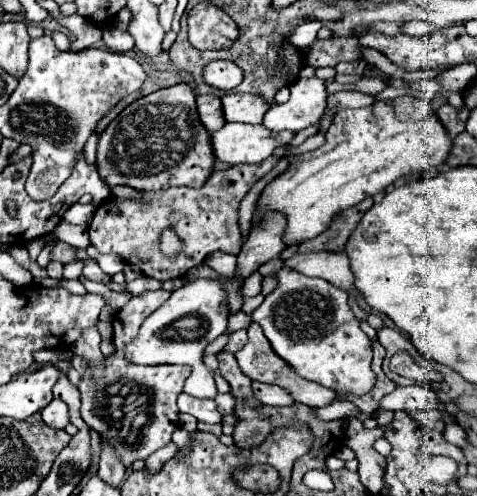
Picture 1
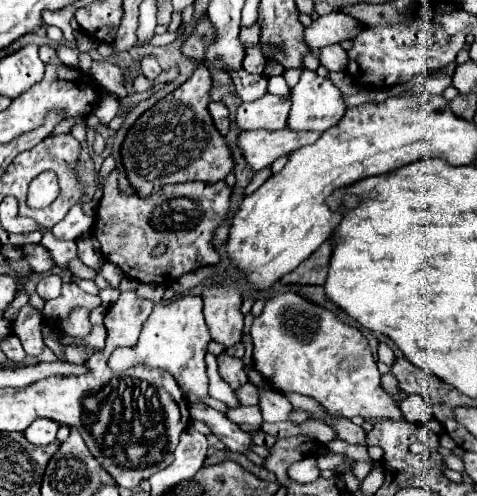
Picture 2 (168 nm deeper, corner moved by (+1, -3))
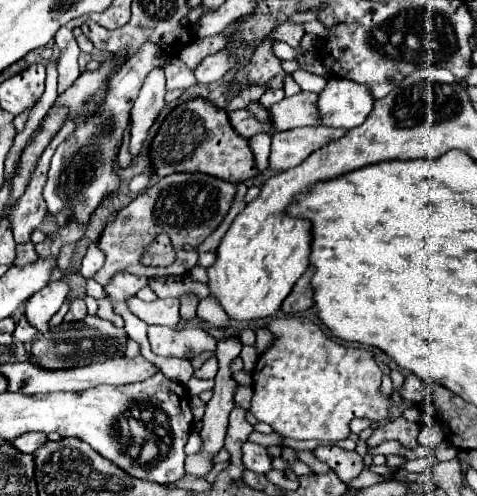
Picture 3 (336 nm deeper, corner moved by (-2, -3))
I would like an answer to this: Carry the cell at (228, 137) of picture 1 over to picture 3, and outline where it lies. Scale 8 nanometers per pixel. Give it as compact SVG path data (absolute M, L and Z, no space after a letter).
M307 126L293 128L287 132L275 132L269 156L271 170L289 170L301 164L309 154L343 138L347 130L337 130L329 126Z

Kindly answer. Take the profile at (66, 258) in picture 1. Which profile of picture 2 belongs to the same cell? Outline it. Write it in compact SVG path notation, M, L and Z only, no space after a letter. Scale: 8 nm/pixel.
M28 244L22 248L22 252L34 272L50 272L54 268L54 258L42 244Z

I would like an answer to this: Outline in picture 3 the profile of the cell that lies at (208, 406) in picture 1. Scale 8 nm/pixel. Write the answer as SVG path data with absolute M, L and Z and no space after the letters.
M251 442L243 444L243 464L247 470L259 472L259 474L267 474L273 470L271 458L267 456L267 450L263 446L251 444Z

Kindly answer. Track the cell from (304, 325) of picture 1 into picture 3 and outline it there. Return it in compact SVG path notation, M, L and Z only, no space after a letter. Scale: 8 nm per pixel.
M273 316L269 320L269 330L273 332L273 344L259 356L257 366L251 374L253 378L253 400L251 414L259 422L267 422L279 436L293 440L343 440L349 438L349 422L353 418L369 418L373 422L381 422L389 416L391 400L379 394L381 388L381 370L375 364L375 358L365 348L343 346L331 340L323 328L311 320L297 316Z

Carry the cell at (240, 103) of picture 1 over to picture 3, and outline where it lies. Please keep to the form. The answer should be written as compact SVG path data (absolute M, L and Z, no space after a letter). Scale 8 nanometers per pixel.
M299 92L269 108L275 130L291 130L299 126L319 126L319 110L315 108L319 94Z

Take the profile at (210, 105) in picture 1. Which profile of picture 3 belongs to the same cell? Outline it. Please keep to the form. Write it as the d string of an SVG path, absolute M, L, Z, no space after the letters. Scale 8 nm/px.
M235 110L235 112L229 114L229 120L231 120L231 126L233 126L243 138L251 138L251 136L255 136L255 134L259 134L259 132L265 132L265 134L269 134L269 136L275 134L271 120L261 122L261 120L257 120L249 110Z

